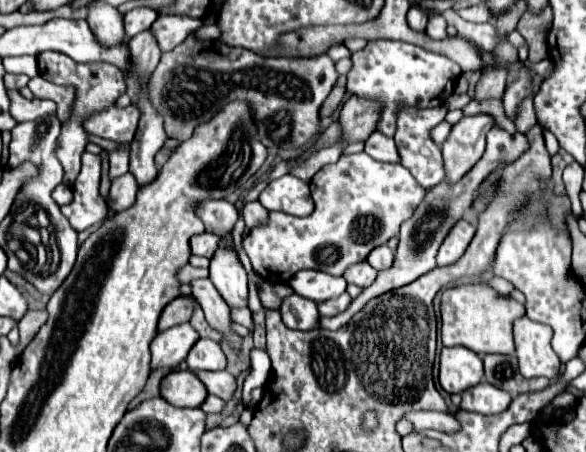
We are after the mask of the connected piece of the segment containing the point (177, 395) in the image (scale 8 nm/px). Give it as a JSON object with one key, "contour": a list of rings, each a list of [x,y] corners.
{"contour":[[[172,370],[168,376],[164,376],[160,384],[160,394],[166,402],[178,408],[198,408],[206,398],[206,388],[198,378],[194,378],[194,372],[190,370]]]}

